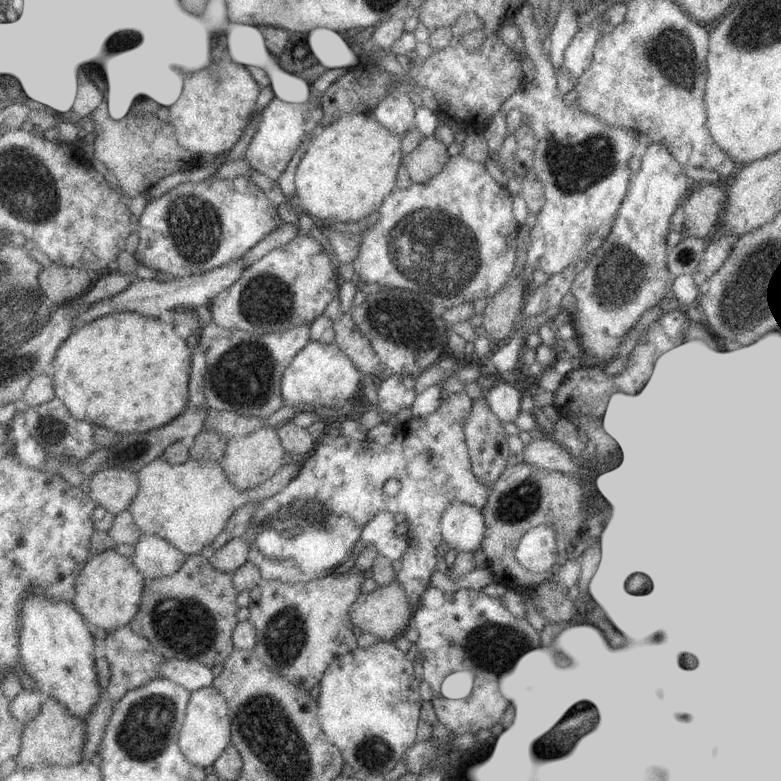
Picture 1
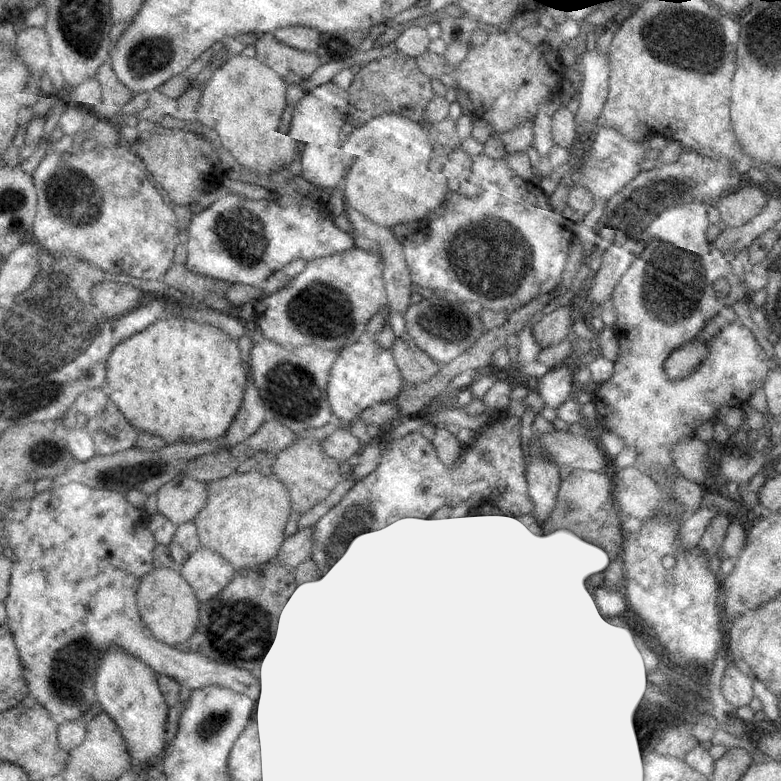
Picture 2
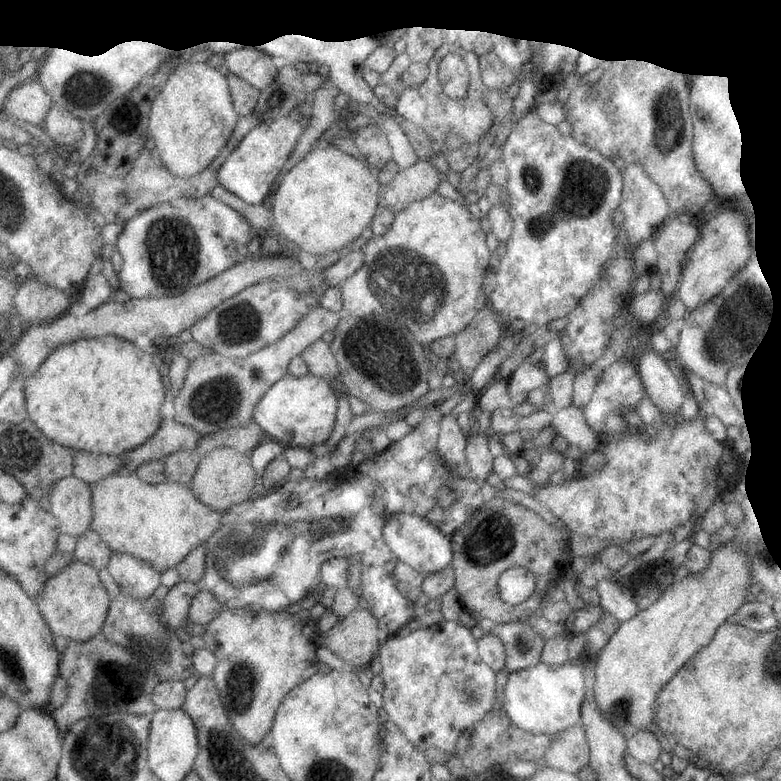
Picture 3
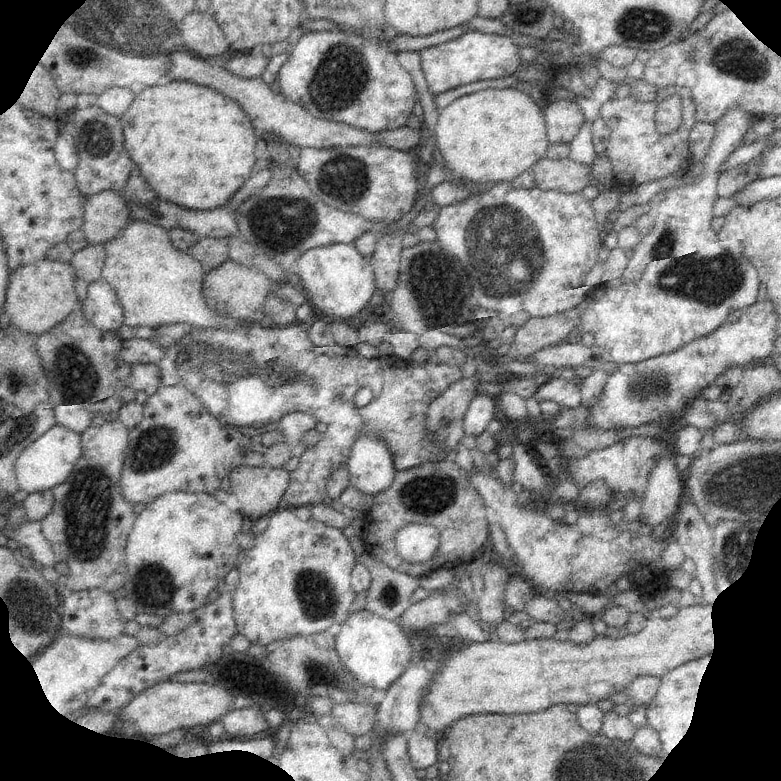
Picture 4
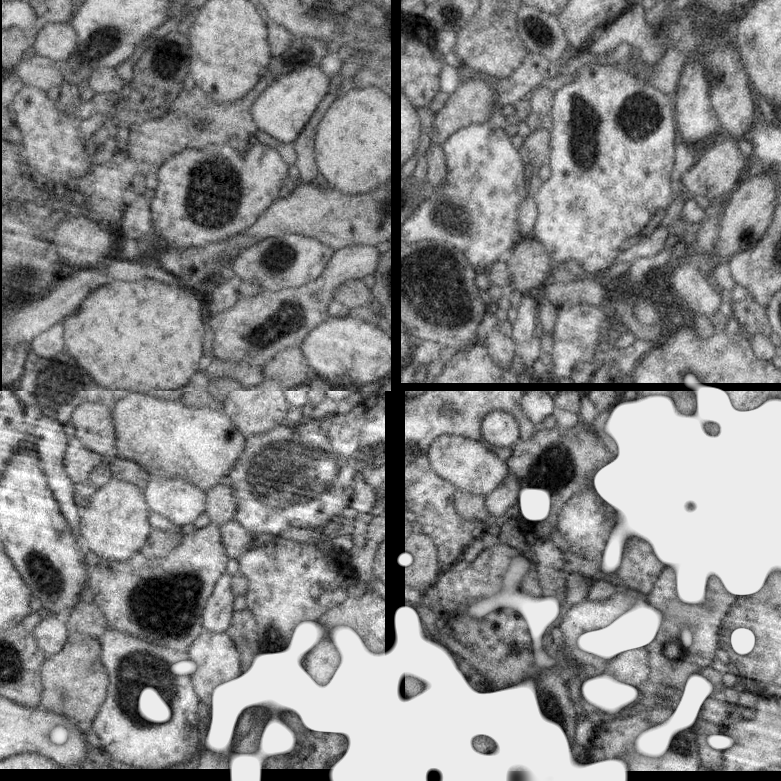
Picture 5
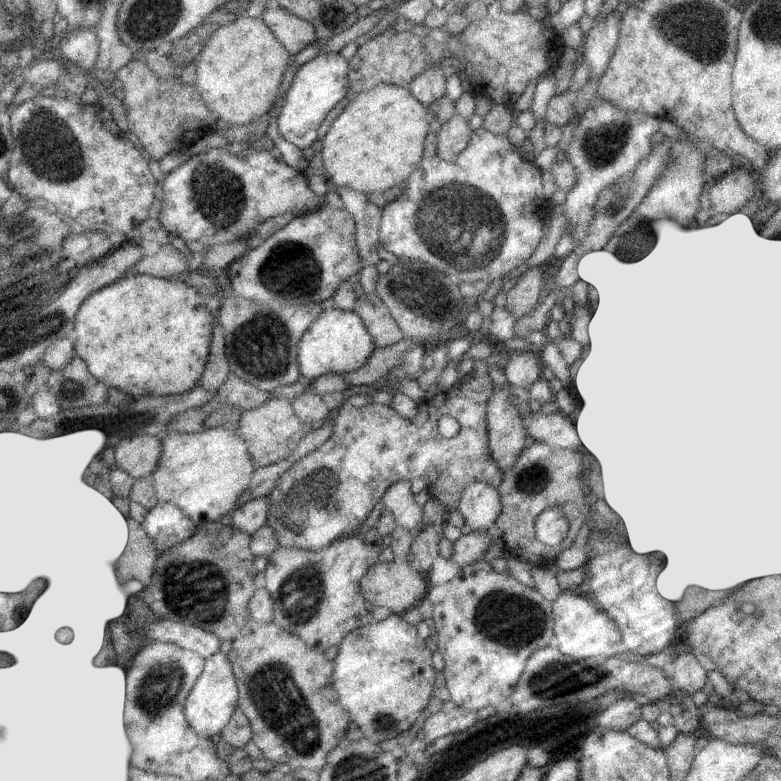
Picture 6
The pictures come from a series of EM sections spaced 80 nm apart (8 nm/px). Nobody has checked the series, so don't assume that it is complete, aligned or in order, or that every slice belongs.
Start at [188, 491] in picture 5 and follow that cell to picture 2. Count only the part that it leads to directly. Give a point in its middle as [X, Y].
[207, 573]

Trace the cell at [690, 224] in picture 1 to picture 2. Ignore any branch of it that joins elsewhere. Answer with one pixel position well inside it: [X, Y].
[738, 209]

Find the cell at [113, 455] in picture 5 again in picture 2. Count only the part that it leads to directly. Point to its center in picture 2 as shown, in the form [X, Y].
[179, 500]

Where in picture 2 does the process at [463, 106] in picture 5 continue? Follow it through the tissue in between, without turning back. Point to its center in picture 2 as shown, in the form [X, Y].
[455, 169]

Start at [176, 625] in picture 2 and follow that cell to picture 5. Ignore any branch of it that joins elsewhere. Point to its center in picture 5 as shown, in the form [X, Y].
[114, 524]

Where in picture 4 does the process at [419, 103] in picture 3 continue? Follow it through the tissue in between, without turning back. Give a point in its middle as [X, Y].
[638, 153]

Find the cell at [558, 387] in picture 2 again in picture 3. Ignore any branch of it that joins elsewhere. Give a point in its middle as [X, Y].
[480, 462]

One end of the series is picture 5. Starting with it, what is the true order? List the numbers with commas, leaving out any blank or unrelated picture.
5, 3, 4, 1, 6, 2

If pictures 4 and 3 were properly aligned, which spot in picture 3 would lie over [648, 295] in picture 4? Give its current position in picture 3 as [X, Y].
[538, 247]

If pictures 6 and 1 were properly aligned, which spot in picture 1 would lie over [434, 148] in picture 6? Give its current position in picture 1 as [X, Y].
[409, 176]

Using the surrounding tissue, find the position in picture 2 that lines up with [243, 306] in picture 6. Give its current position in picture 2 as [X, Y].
[273, 346]

